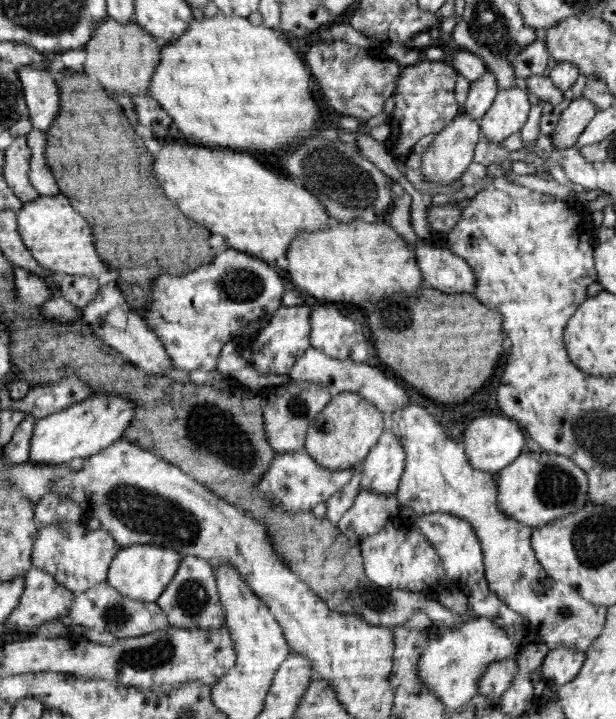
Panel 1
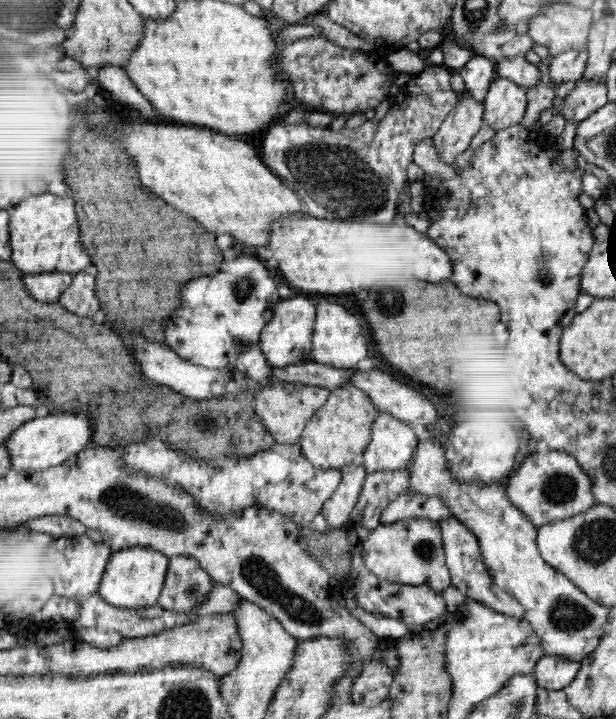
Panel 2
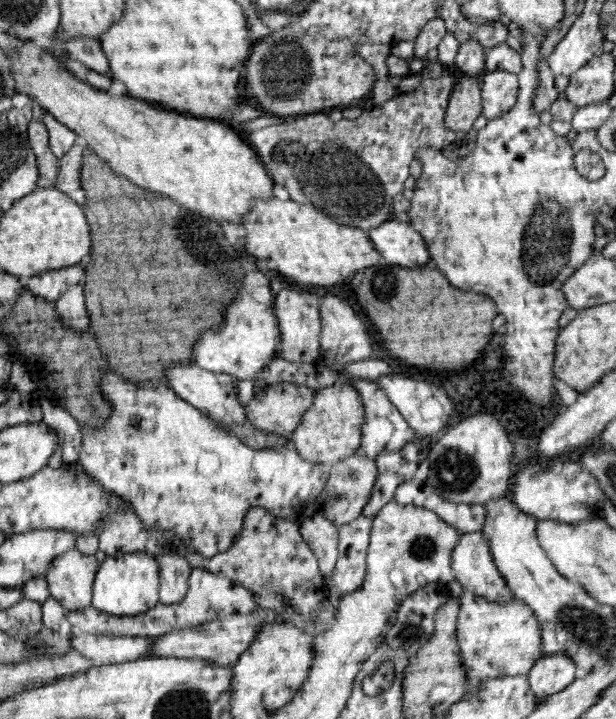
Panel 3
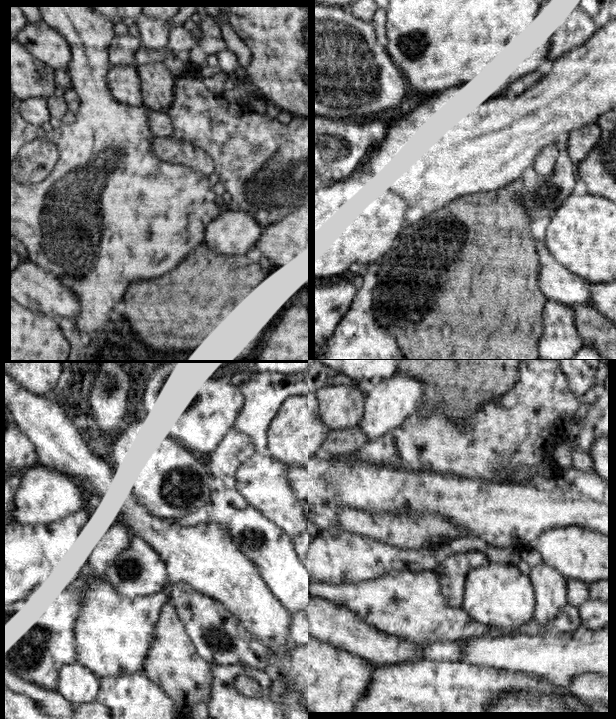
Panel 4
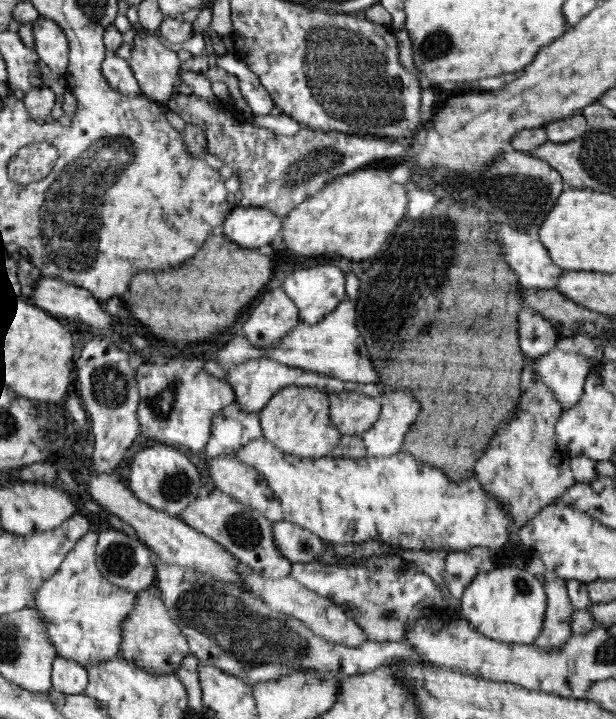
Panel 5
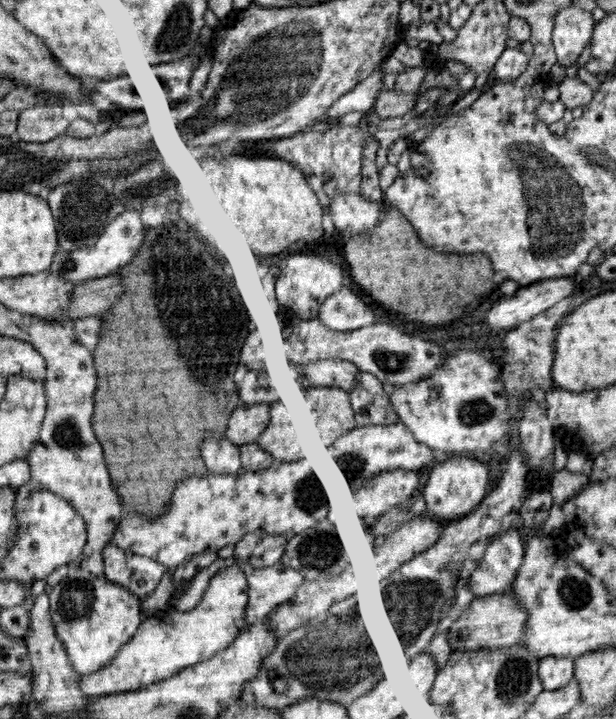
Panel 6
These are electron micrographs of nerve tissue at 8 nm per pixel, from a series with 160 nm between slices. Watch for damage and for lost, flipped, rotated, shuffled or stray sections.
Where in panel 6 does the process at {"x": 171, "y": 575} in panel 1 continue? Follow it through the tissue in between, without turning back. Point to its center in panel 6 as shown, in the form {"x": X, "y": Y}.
{"x": 93, "y": 618}

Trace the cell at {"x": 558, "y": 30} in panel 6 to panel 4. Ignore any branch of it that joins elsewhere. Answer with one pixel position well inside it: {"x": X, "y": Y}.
{"x": 42, "y": 41}

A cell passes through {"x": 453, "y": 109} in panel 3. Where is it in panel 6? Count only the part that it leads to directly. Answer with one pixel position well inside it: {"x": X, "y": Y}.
{"x": 484, "y": 38}

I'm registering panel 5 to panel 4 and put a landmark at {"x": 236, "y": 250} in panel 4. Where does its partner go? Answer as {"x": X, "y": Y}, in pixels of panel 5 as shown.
{"x": 238, "y": 254}

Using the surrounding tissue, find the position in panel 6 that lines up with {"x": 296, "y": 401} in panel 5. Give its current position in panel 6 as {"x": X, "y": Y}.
{"x": 325, "y": 398}

